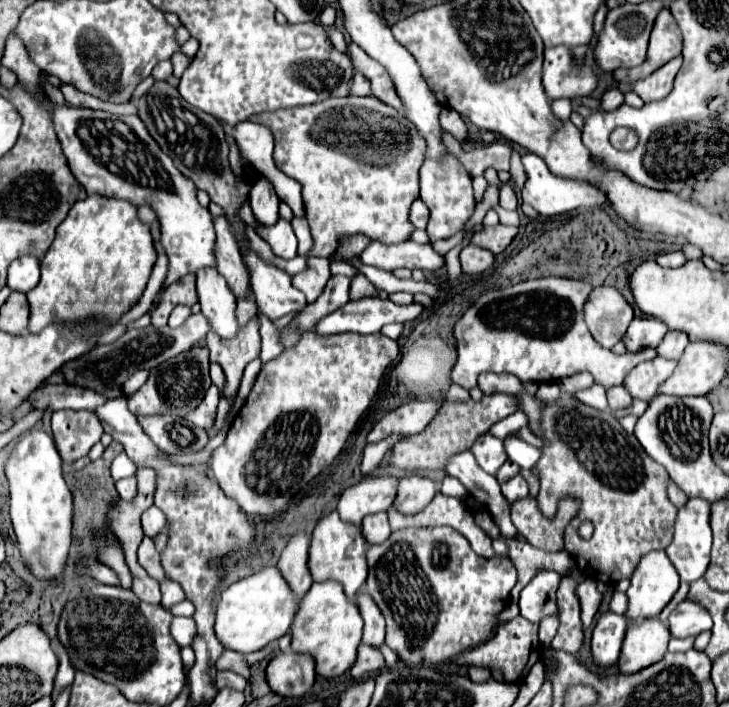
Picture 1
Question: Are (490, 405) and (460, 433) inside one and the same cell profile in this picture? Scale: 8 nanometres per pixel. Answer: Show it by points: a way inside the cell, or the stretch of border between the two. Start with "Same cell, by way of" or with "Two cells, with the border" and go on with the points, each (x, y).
Same cell, by way of (475, 415)

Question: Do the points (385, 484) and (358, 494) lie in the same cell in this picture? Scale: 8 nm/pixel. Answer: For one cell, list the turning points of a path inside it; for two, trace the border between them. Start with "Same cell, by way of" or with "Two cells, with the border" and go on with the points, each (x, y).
Same cell, by way of (371, 487)

